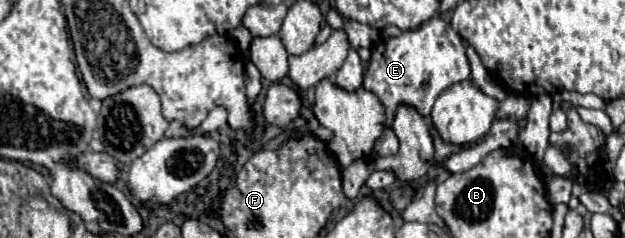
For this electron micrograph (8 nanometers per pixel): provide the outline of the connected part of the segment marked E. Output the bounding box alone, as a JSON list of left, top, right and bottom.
[364,17,470,127]

